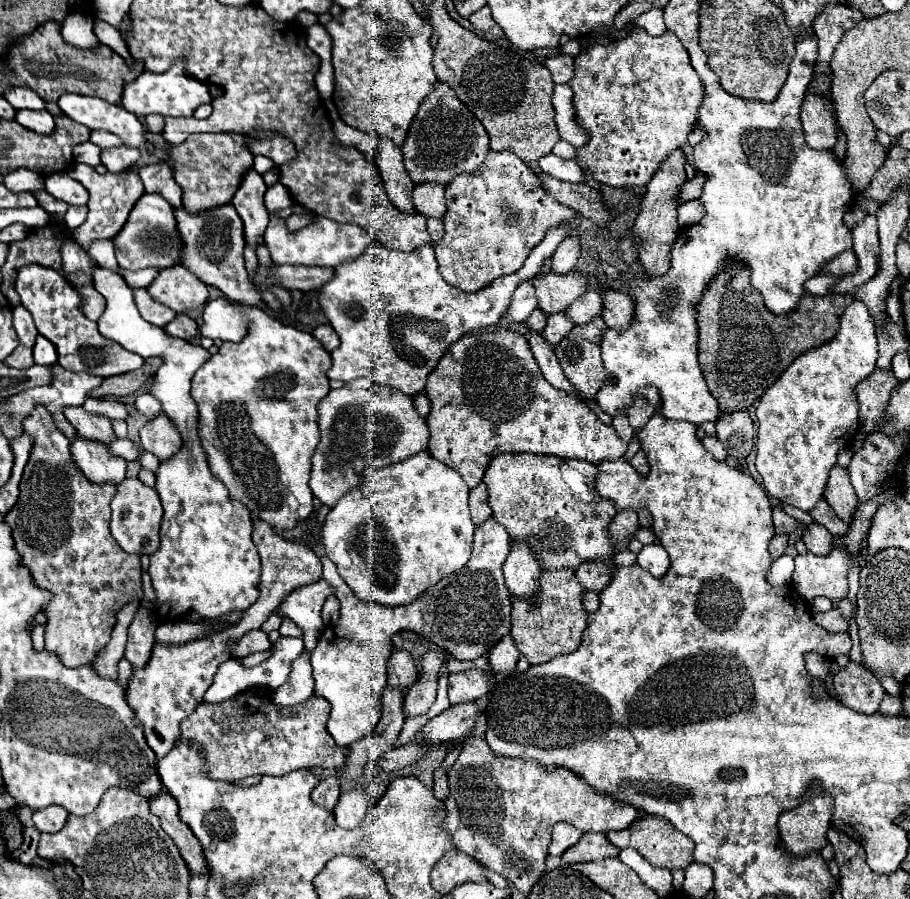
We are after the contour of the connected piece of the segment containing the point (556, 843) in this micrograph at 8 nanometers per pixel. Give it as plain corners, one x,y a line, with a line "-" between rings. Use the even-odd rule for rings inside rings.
558,822
552,828
552,842
548,846
550,856
562,856
564,850
574,846
582,836
582,830
576,830
576,826
568,822

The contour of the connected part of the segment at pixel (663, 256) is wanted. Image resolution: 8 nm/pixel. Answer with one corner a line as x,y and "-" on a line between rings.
674,150
668,156
668,160
662,162
658,172
646,186
646,194
642,198
642,210
632,228
634,246
638,250
638,262
650,276
662,276
670,268
672,244
676,242
676,236
680,232
680,226
678,226
680,200
676,200
676,192
680,192
680,184
686,182
686,170
684,170
686,162
688,162
688,158
686,158
684,150

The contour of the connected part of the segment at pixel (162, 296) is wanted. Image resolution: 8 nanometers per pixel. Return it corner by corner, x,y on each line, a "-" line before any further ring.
182,264
164,268
148,286
148,294
176,314
200,308
208,300
206,284
182,268

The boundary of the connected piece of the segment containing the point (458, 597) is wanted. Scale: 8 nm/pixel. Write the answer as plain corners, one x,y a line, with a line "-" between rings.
488,518
476,528
472,556
460,572
442,578
412,604
394,608
358,600
338,576
336,564
332,564
332,560
326,558
326,552
322,552
322,578
334,588
342,608
338,622
324,632
312,650
312,674
316,680
314,692
332,704
328,732
338,746
348,746
374,732
380,720
380,692
384,692
388,656
392,654
392,636
396,632
412,630
426,642
444,648
456,660
476,660
486,656
502,636
510,634
512,602
502,576
508,544
510,538
506,530
496,520

